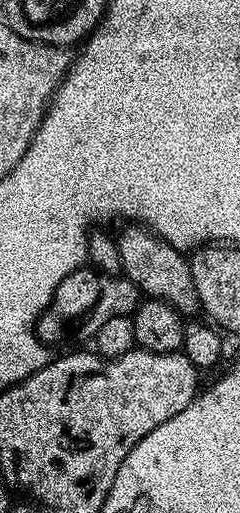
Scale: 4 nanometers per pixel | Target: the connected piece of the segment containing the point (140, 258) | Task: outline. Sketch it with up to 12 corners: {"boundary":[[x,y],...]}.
{"boundary":[[145,226],[116,236],[121,275],[197,317],[189,259]]}

